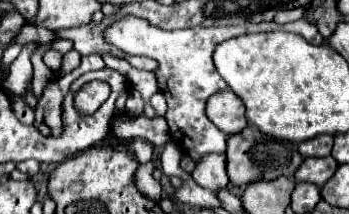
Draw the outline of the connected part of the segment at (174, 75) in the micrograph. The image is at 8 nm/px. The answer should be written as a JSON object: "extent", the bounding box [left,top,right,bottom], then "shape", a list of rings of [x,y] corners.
{"extent":[105,17,323,161],"shape":[[[123,17],[121,21],[113,23],[105,31],[107,43],[117,45],[119,49],[127,51],[130,55],[151,57],[157,61],[157,69],[153,71],[157,78],[159,91],[163,92],[167,100],[167,113],[165,119],[169,123],[169,133],[171,139],[181,145],[183,151],[187,151],[195,161],[199,161],[207,153],[223,153],[225,151],[225,141],[227,135],[219,131],[205,115],[205,105],[207,99],[217,93],[227,89],[227,83],[221,79],[221,75],[215,69],[213,63],[213,51],[219,43],[235,37],[235,35],[245,35],[246,33],[266,33],[270,31],[291,31],[301,35],[313,45],[321,45],[323,37],[315,29],[315,25],[307,19],[297,19],[293,23],[277,25],[275,21],[261,23],[245,23],[245,25],[231,26],[196,26],[191,29],[181,29],[181,31],[165,31],[159,27],[151,27],[147,21],[137,19],[137,17]]]}

